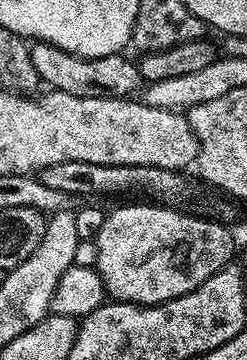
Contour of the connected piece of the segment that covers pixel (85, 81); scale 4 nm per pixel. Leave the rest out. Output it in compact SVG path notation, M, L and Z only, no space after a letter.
M38 39L30 45L32 65L36 67L39 80L51 90L59 89L77 97L127 97L143 88L144 82L138 70L137 60L129 61L122 53L103 57L78 57L75 53L50 45Z

